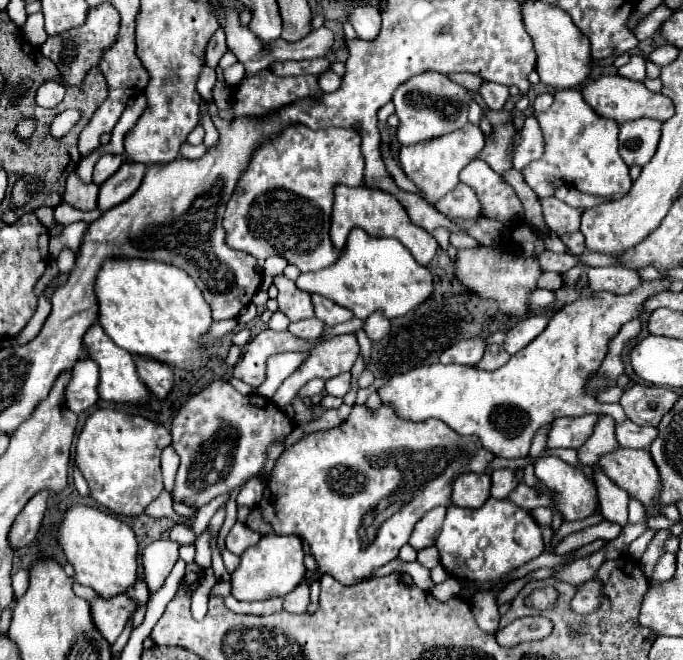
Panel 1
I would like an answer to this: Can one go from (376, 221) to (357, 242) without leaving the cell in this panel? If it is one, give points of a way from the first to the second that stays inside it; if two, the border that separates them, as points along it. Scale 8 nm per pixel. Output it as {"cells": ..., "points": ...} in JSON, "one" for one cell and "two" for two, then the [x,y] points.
{"cells":"two","points":[[339,252],[344,248],[350,231],[353,228],[365,229],[366,233],[372,237],[396,238],[400,240],[404,247],[407,247]]}

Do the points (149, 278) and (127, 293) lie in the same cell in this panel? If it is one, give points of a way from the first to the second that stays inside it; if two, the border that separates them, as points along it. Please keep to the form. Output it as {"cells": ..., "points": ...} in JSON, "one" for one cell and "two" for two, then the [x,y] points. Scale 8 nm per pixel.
{"cells":"one","points":[[135,289]]}

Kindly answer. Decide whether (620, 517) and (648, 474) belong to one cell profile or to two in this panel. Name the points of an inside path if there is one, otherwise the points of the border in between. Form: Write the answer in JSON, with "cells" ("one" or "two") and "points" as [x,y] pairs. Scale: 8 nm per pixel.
{"cells":"two","points":[[597,464],[631,498]]}

